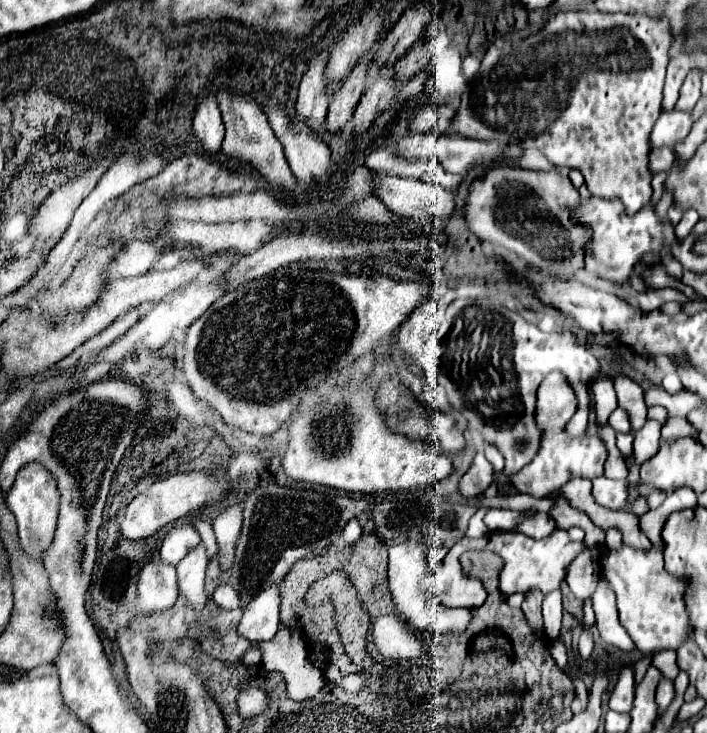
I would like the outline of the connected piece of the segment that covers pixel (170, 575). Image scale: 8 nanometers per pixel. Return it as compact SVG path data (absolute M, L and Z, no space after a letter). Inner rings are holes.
M162 561L146 563L138 575L138 595L142 613L170 609L178 599L176 567Z

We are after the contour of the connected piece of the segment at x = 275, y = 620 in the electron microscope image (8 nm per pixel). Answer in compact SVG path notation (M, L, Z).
M274 581L266 591L256 595L244 611L244 617L238 625L238 635L250 641L268 641L276 635L281 625L280 611L280 581Z

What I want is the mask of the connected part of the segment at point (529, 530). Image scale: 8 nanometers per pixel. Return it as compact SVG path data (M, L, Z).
M540 511L534 517L522 519L522 525L518 525L518 533L526 533L528 537L534 537L534 539L544 539L552 531L556 531L554 519L546 513L540 513Z

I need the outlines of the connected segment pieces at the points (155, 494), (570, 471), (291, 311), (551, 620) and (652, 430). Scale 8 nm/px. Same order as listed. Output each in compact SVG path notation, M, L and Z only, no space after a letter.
M198 471L192 473L182 473L182 475L172 475L166 479L160 479L150 485L150 489L130 501L130 505L124 511L124 519L120 521L120 535L130 541L138 541L144 537L154 535L158 529L164 525L198 513L202 507L212 505L226 497L230 483L224 477L224 471L216 471L212 475L204 475Z
M552 371L536 393L536 425L540 427L540 449L536 457L516 475L510 477L510 481L516 485L520 493L528 493L532 497L544 497L546 493L558 489L572 477L588 477L594 479L602 475L602 467L606 461L606 447L602 441L594 435L582 437L570 437L564 429L564 425L572 419L572 415L578 411L578 399L568 383L568 379L560 371Z
M282 267L262 279L256 279L256 281L250 281L246 285L240 285L236 287L234 291L228 291L224 297L220 297L200 319L196 319L190 327L188 327L188 333L186 333L186 339L184 339L184 355L182 355L182 373L186 377L186 383L188 387L194 391L194 395L198 399L206 399L208 405L212 409L216 409L222 419L232 425L232 427L238 427L242 431L248 431L248 433L256 433L256 435L270 435L274 431L280 429L282 423L288 421L290 413L292 413L292 405L298 405L300 397L302 397L302 389L306 387L318 387L326 381L328 377L328 371L330 369L340 369L340 367L350 367L354 363L354 359L358 355L364 355L364 353L370 353L374 351L376 343L392 333L430 293L430 285L426 283L412 283L412 281L394 281L386 275L380 275L380 277L354 277L354 275L338 275L338 273L328 273L328 271L312 271L312 269L304 269L304 267Z
M554 591L544 597L542 603L544 613L544 627L548 635L560 635L560 621L562 621L562 597L560 591Z
M646 421L646 425L634 433L633 459L628 461L628 481L638 481L640 479L639 468L642 463L652 458L659 449L660 443L660 423L658 421Z

